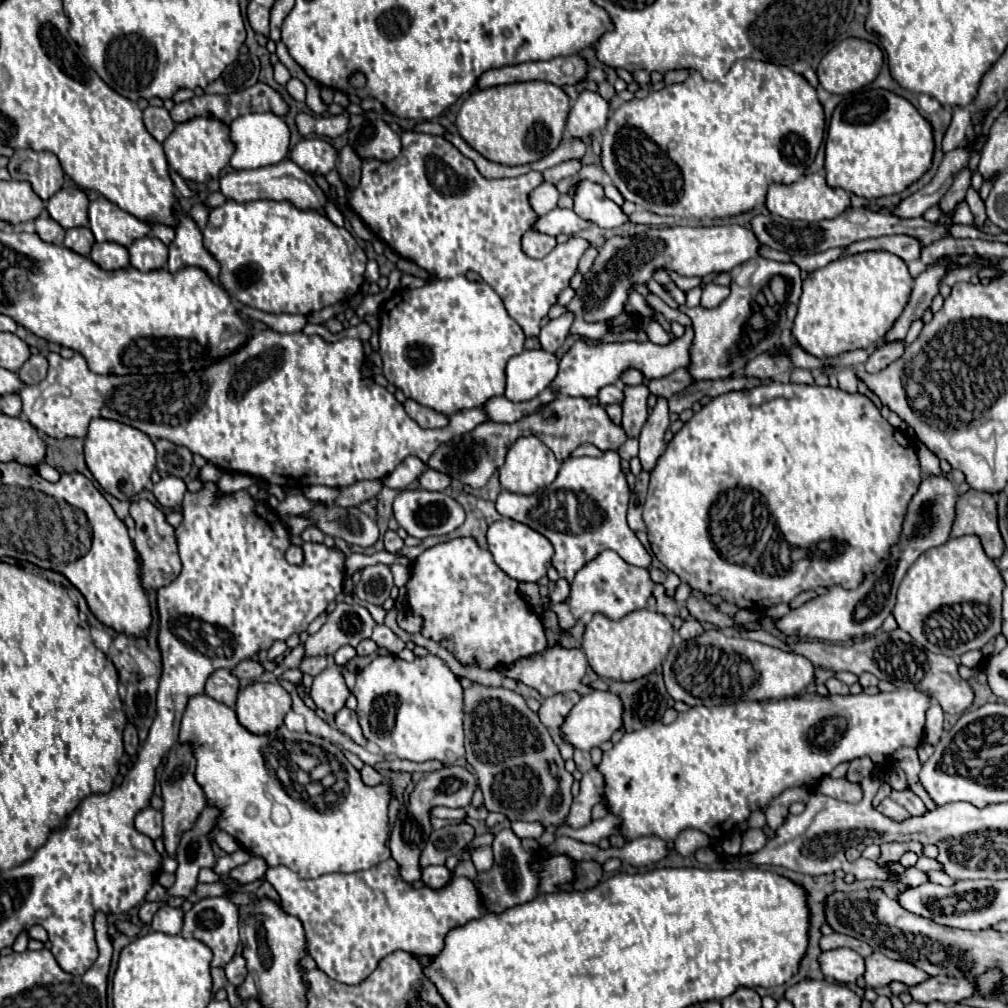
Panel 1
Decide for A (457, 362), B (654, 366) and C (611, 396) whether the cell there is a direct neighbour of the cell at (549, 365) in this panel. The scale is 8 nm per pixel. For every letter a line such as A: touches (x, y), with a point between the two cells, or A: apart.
A: touches (505, 369)
B: touches (557, 373)
C: apart

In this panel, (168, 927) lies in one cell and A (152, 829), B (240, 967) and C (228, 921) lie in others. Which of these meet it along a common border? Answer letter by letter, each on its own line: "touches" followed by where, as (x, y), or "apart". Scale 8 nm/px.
A: apart
B: apart
C: touches (183, 923)

